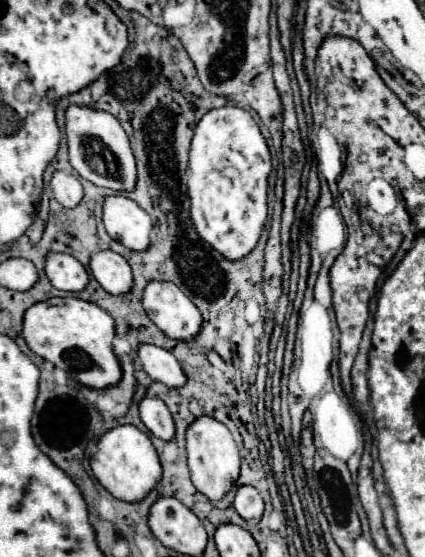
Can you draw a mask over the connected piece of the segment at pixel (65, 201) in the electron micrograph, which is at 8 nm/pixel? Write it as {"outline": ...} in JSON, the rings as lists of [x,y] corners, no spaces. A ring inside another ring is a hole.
{"outline":[[[57,171],[53,173],[53,179],[51,179],[51,189],[55,193],[55,199],[65,207],[65,209],[73,209],[81,203],[83,199],[83,187],[79,183],[77,177],[73,175],[67,175],[63,171]]]}

